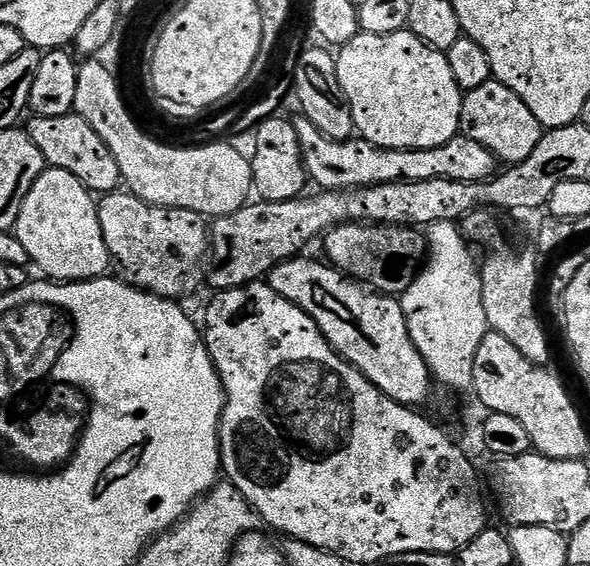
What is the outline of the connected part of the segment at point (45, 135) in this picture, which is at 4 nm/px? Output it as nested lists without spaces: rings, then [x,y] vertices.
[[[72,112],[65,116],[53,116],[52,118],[32,117],[30,121],[31,123],[26,123],[25,126],[27,135],[33,140],[33,144],[37,144],[41,156],[45,156],[48,167],[64,170],[77,176],[77,180],[81,180],[88,190],[99,196],[114,194],[120,189],[123,177],[121,176],[121,168],[117,168],[117,160],[113,160],[113,152],[109,152],[105,140],[101,140],[101,136],[97,136],[97,132],[93,132],[91,125],[79,114]]]

